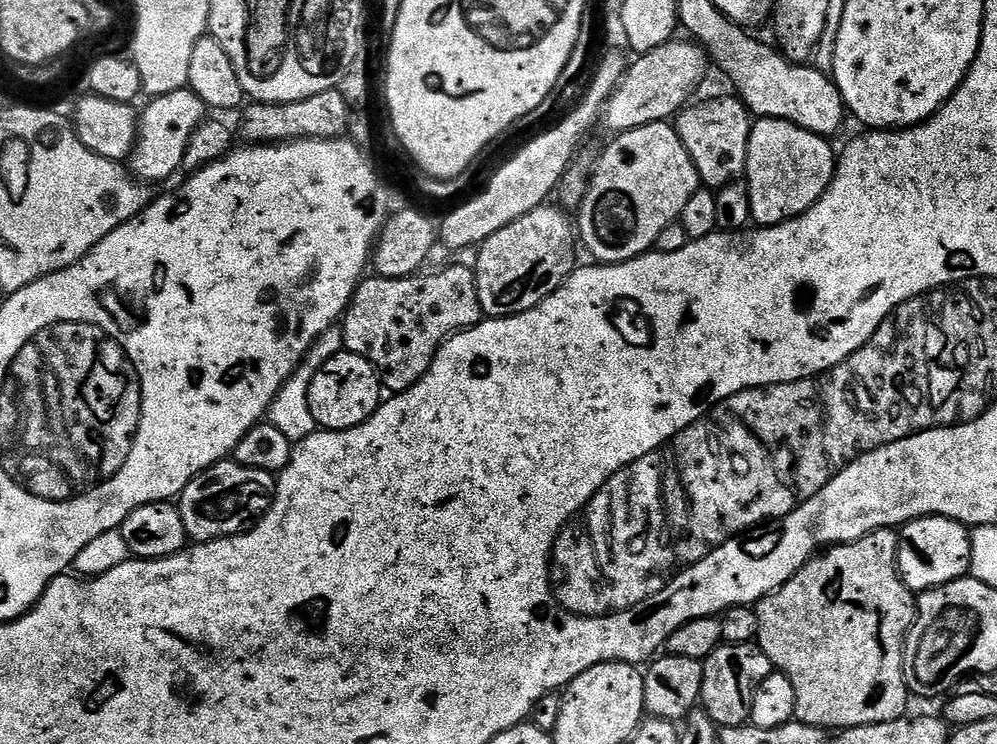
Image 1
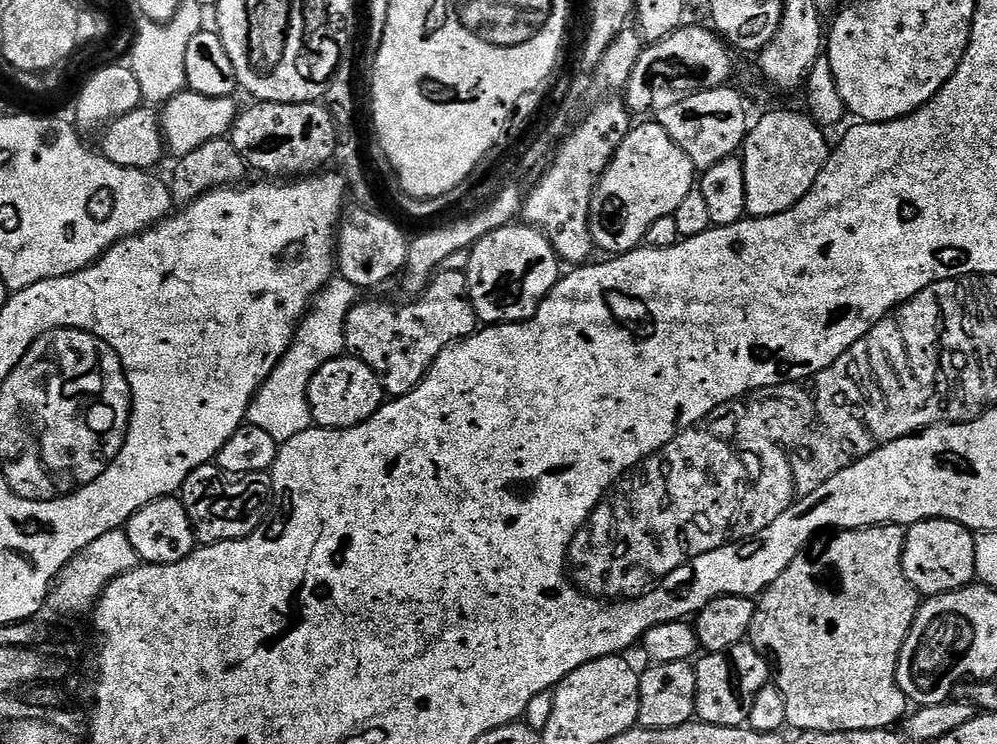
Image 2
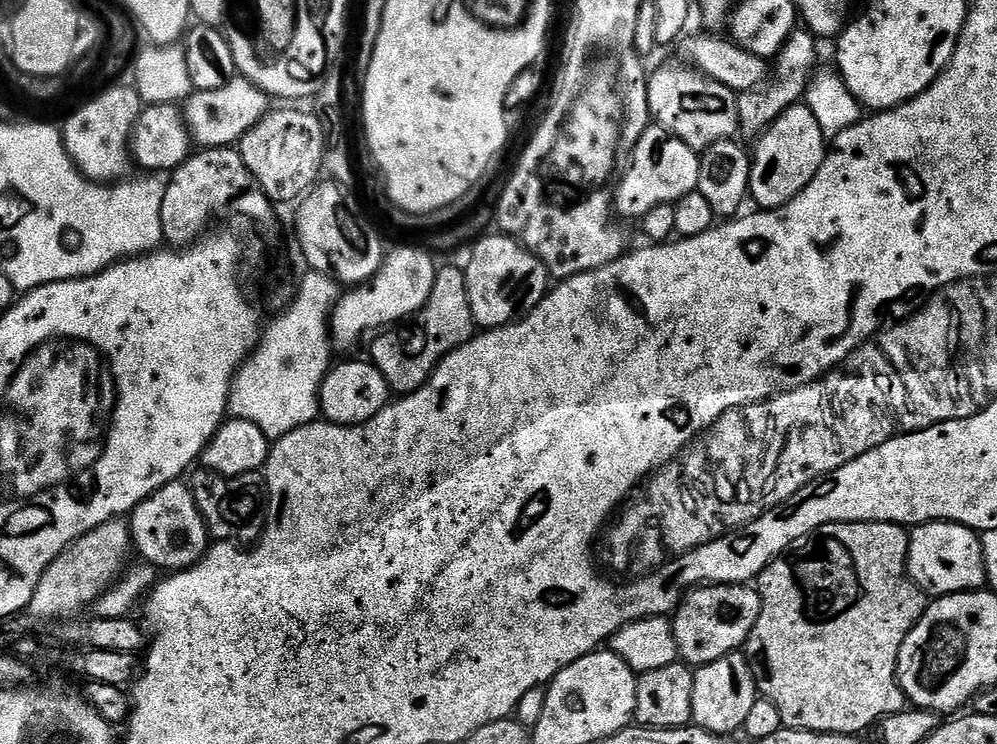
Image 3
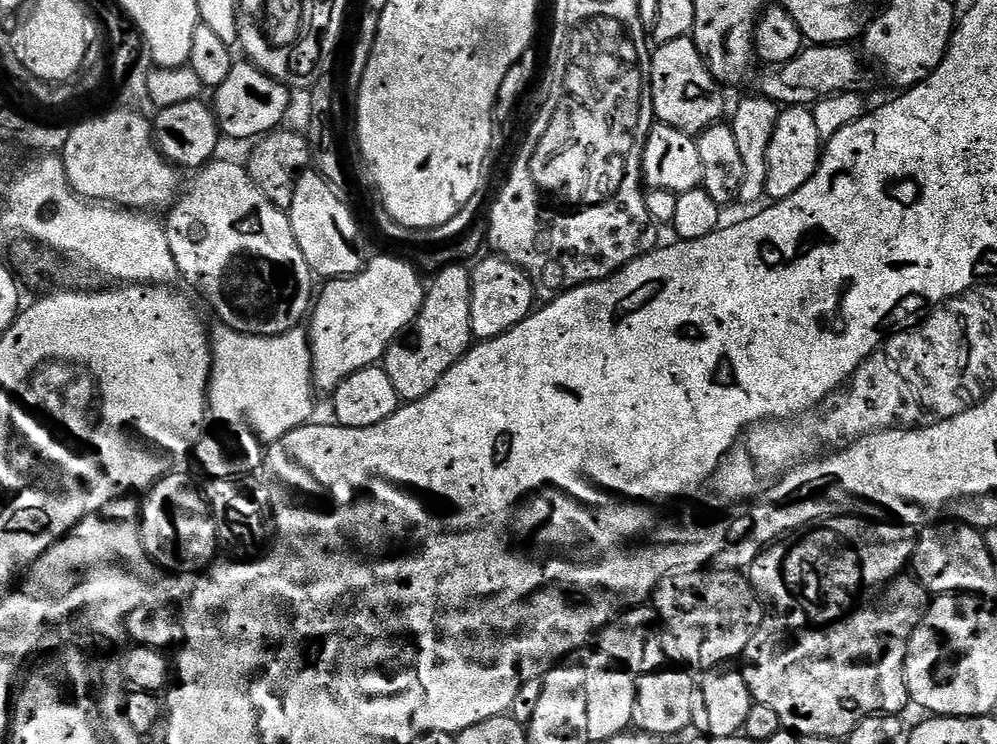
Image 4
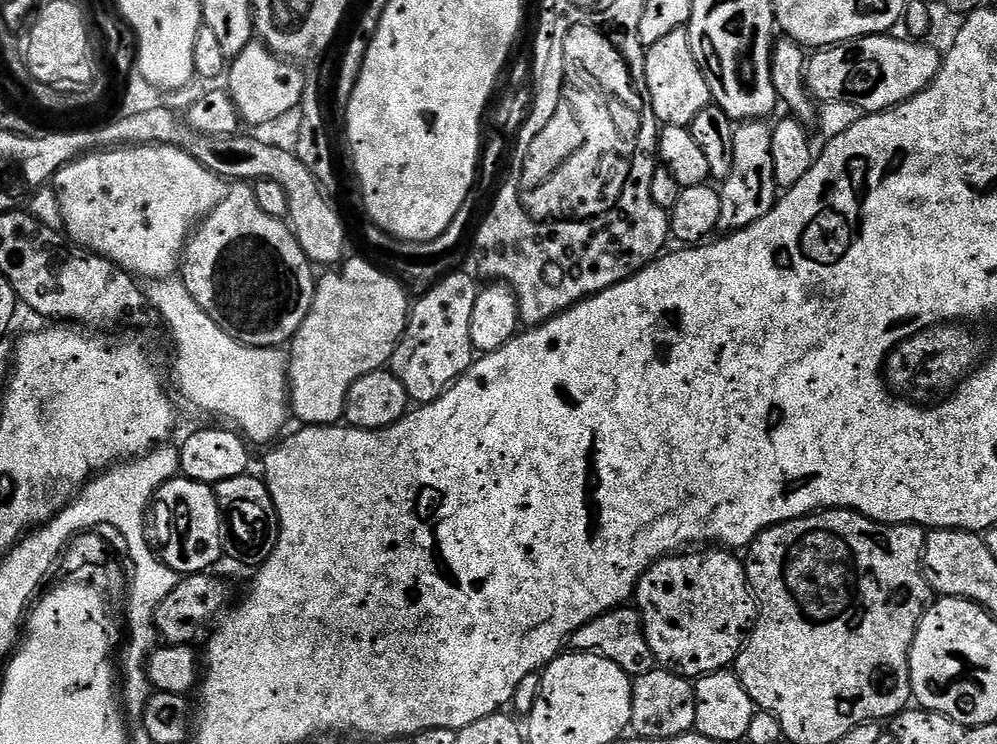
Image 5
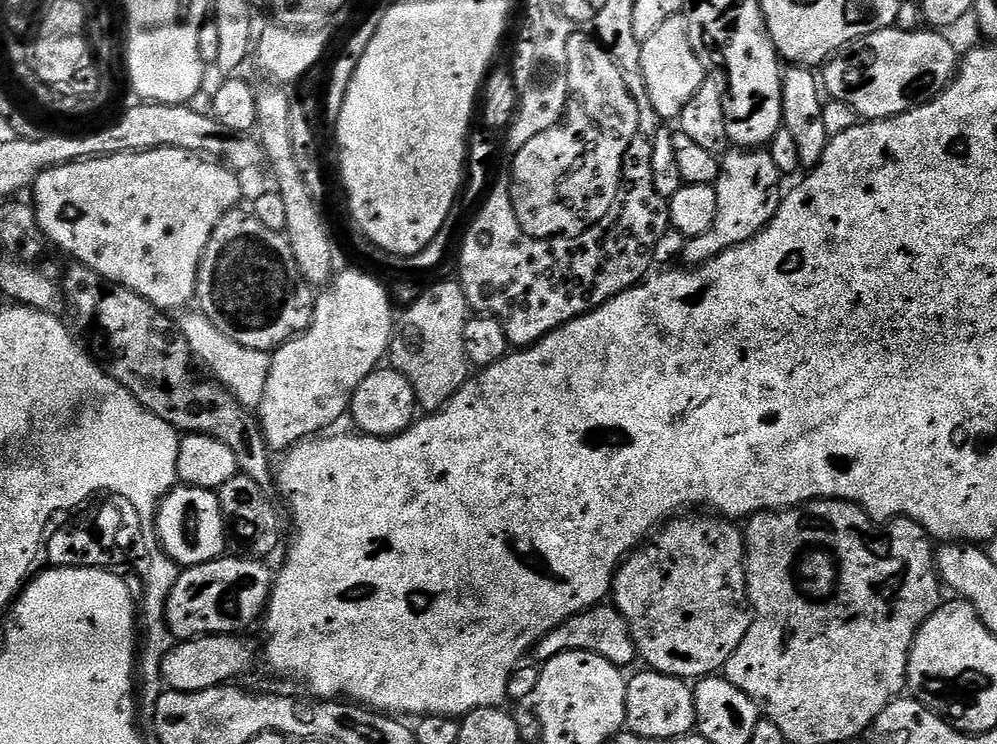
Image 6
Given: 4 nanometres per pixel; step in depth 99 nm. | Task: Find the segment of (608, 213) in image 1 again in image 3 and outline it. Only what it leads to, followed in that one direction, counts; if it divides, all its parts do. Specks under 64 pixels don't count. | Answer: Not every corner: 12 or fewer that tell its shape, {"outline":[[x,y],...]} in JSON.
{"outline":[[649,126],[614,192],[636,222],[697,191],[700,153]]}

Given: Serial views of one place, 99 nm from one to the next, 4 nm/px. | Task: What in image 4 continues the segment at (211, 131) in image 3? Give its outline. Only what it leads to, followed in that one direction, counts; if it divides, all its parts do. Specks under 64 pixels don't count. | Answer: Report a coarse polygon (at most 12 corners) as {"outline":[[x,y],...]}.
{"outline":[[251,62],[215,89],[221,133],[256,140],[284,123],[290,89]]}

